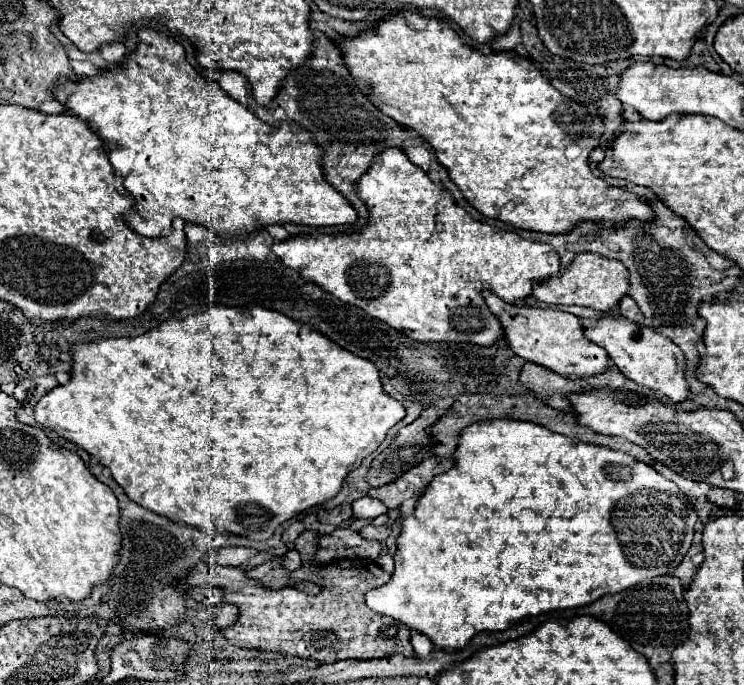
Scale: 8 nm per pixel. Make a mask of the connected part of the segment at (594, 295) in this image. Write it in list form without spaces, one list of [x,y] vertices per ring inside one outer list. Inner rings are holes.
[[[595,253],[575,255],[569,267],[565,267],[557,277],[537,281],[533,285],[533,297],[547,305],[585,305],[595,311],[611,311],[617,307],[619,299],[627,293],[627,269],[617,259],[607,259]]]

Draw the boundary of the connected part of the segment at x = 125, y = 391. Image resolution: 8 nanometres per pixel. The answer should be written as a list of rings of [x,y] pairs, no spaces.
[[[261,305],[187,307],[139,337],[75,343],[71,347],[71,359],[73,365],[69,383],[53,387],[35,405],[37,423],[53,429],[61,437],[69,439],[71,443],[99,459],[99,463],[111,471],[113,479],[117,481],[117,485],[121,485],[127,497],[141,507],[151,509],[177,523],[201,527],[205,531],[229,531],[253,541],[267,541],[281,523],[333,499],[339,493],[347,473],[357,469],[361,461],[381,445],[387,431],[405,417],[405,407],[401,405],[401,401],[383,393],[379,369],[375,367],[375,363],[349,353],[313,327],[299,325],[291,317],[273,309],[265,309]]]

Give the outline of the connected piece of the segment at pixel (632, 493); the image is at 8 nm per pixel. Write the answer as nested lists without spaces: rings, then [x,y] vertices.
[[[513,419],[477,421],[459,433],[457,449],[453,455],[453,467],[437,475],[429,483],[425,493],[417,499],[415,511],[403,519],[403,529],[401,535],[397,537],[397,551],[393,555],[395,571],[385,585],[367,591],[365,601],[375,613],[399,619],[407,623],[411,629],[417,629],[419,633],[427,635],[433,641],[433,645],[455,651],[463,649],[481,631],[505,631],[513,621],[519,621],[523,617],[533,617],[553,609],[583,607],[601,599],[607,593],[619,593],[627,587],[633,587],[643,579],[669,575],[687,555],[693,541],[695,523],[697,511],[693,509],[687,495],[679,491],[679,487],[673,481],[657,473],[651,465],[641,463],[627,453],[581,443],[527,421]]]

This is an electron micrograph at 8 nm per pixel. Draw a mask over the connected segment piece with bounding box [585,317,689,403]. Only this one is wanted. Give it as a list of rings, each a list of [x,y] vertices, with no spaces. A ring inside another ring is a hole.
[[[601,317],[593,327],[585,327],[585,337],[603,347],[609,359],[619,367],[619,371],[637,385],[659,391],[673,403],[679,403],[689,397],[689,387],[685,381],[685,355],[665,335],[655,333],[651,327],[629,319]]]

